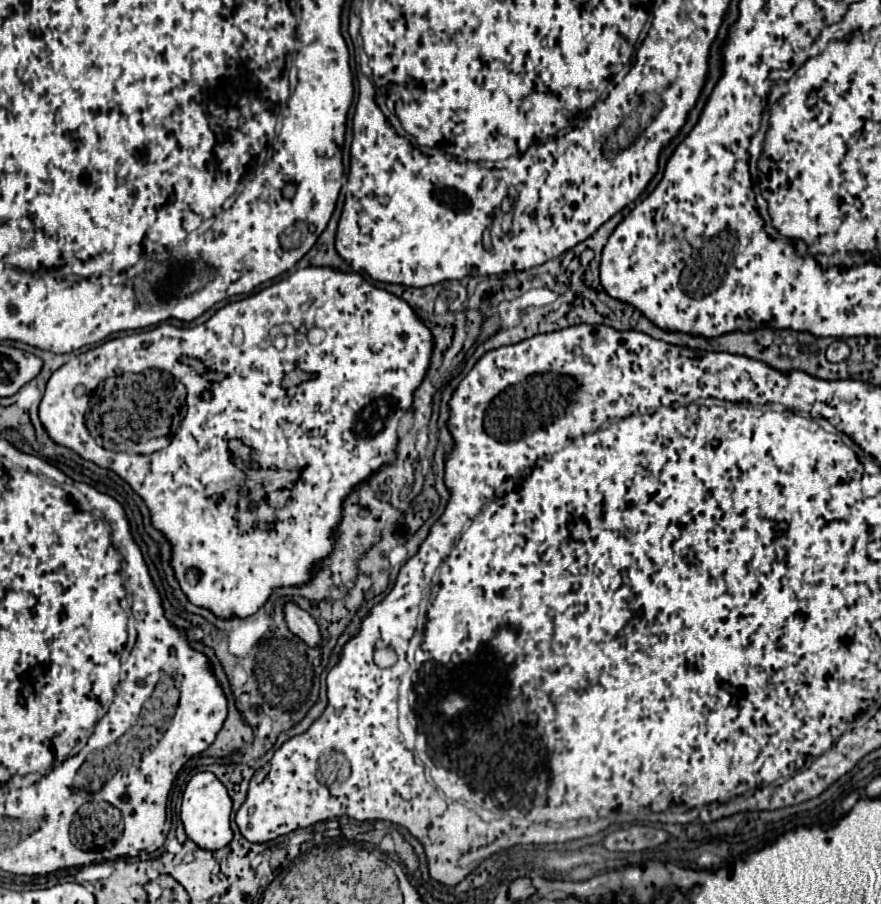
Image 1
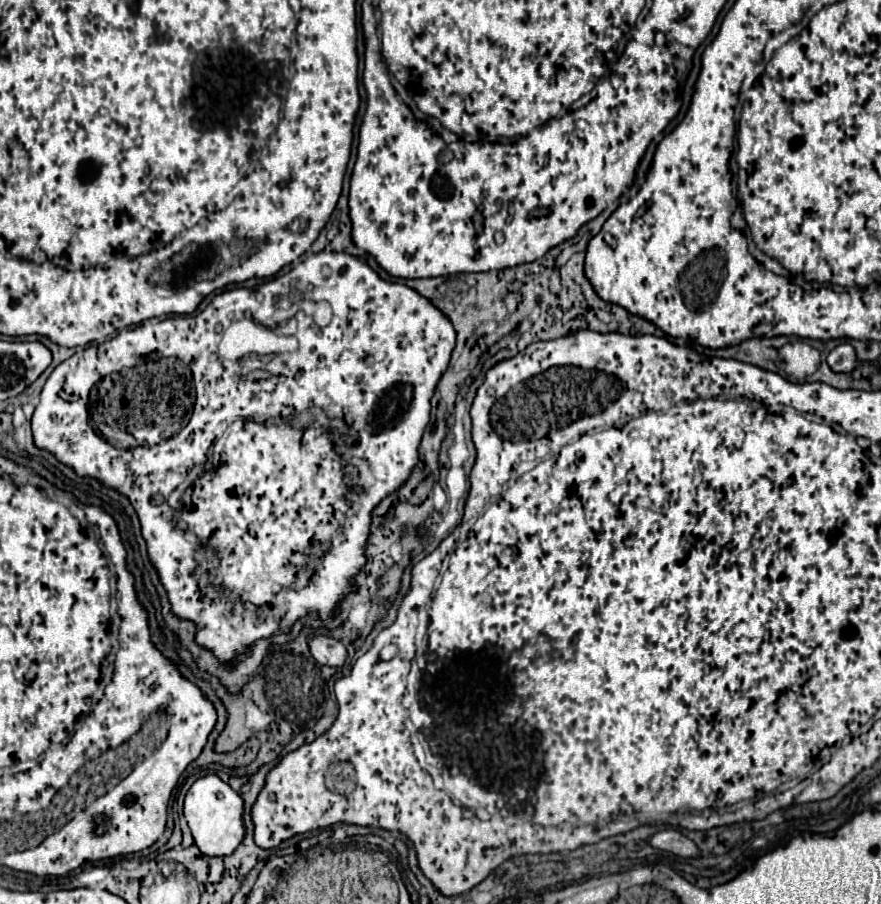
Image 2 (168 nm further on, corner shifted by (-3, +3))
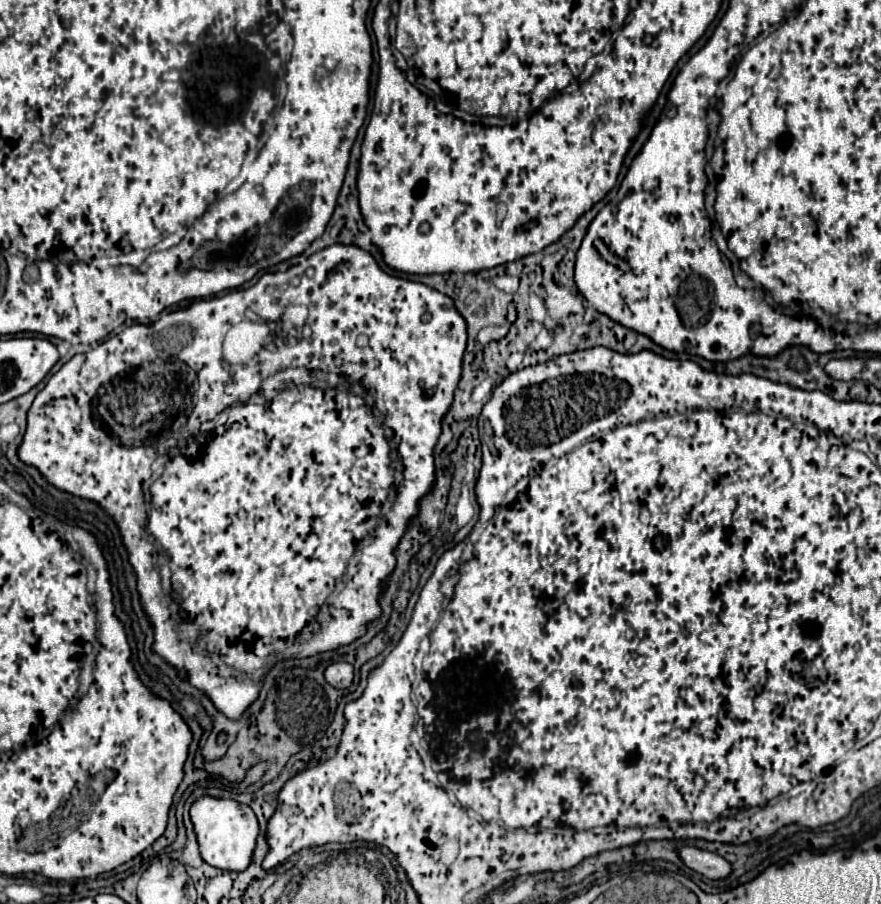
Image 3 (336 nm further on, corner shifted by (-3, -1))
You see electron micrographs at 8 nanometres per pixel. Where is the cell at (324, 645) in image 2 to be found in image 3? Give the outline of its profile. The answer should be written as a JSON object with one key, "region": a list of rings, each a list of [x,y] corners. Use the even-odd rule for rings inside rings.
{"region":[[[333,663],[325,669],[325,679],[335,689],[347,689],[353,683],[353,665],[349,663]]]}

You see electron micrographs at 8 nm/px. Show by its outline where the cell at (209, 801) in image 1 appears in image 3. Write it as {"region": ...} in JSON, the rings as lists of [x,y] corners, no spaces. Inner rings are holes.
{"region":[[[201,797],[191,807],[191,821],[195,825],[201,857],[217,869],[225,871],[245,871],[251,863],[255,841],[259,835],[259,823],[251,807],[241,805],[233,799],[213,799]]]}

